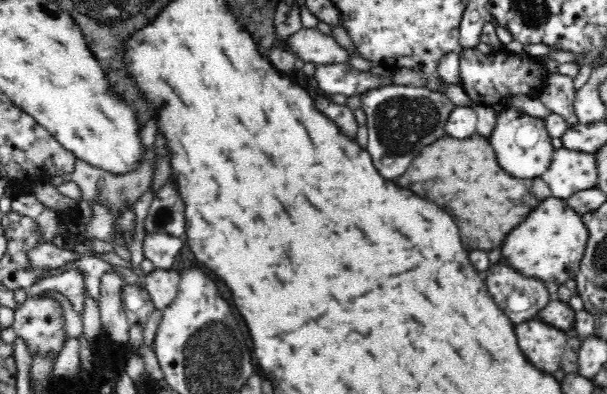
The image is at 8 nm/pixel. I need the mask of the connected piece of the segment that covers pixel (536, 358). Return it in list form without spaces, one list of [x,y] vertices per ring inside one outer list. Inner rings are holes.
[[[539,317],[519,323],[515,327],[519,347],[527,359],[547,373],[555,373],[560,368],[561,355],[567,335],[562,330],[551,327]]]

